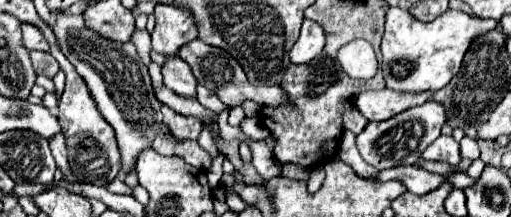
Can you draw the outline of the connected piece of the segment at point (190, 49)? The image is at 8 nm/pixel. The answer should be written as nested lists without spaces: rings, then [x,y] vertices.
[[[195,39],[195,41],[187,43],[187,45],[183,45],[181,51],[179,51],[179,57],[191,65],[193,75],[197,77],[197,81],[199,81],[201,85],[205,85],[205,87],[211,89],[211,91],[219,91],[219,99],[221,99],[225,105],[235,107],[235,105],[239,105],[239,103],[245,101],[245,99],[255,99],[259,105],[263,105],[263,101],[267,101],[267,99],[275,99],[275,101],[279,99],[279,97],[277,97],[277,89],[271,89],[271,91],[255,89],[255,87],[247,81],[247,75],[245,75],[243,67],[241,67],[227,51],[223,51],[223,49],[219,49],[219,47],[211,47],[211,45],[207,45],[207,43],[203,43],[201,39]]]

